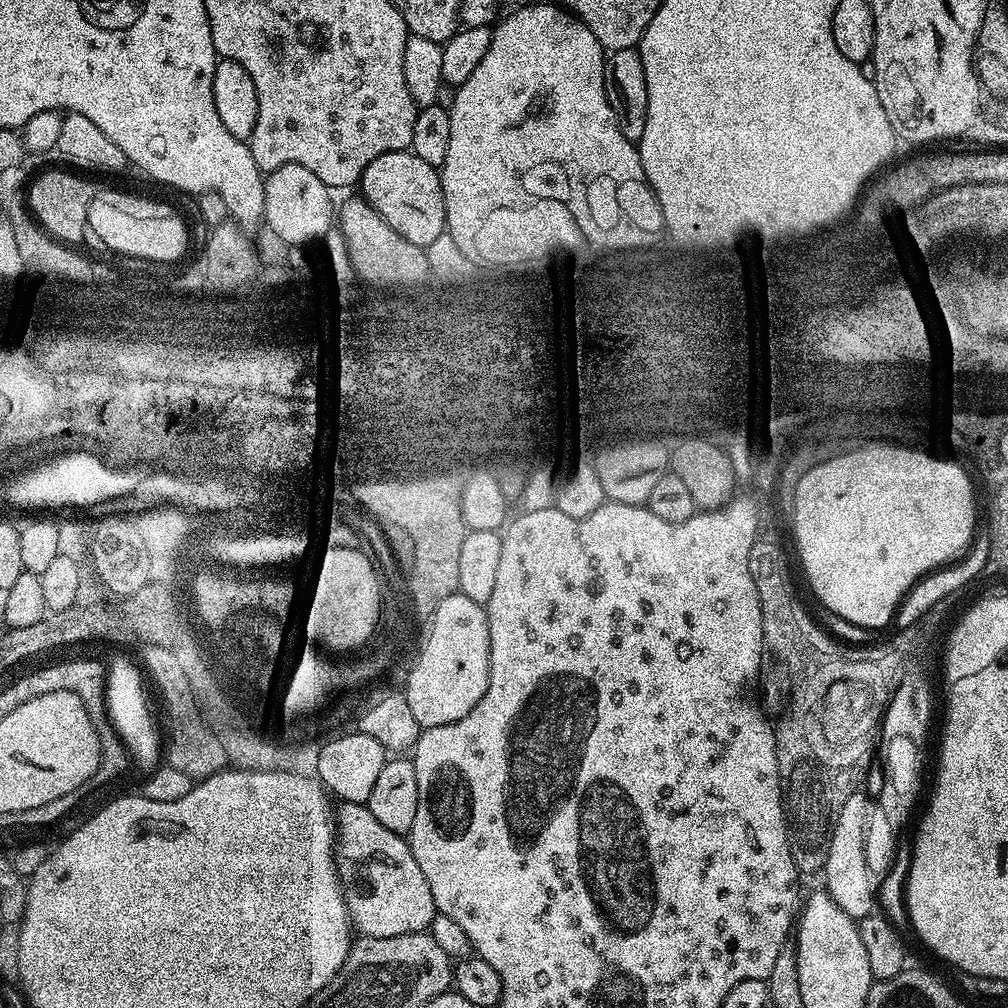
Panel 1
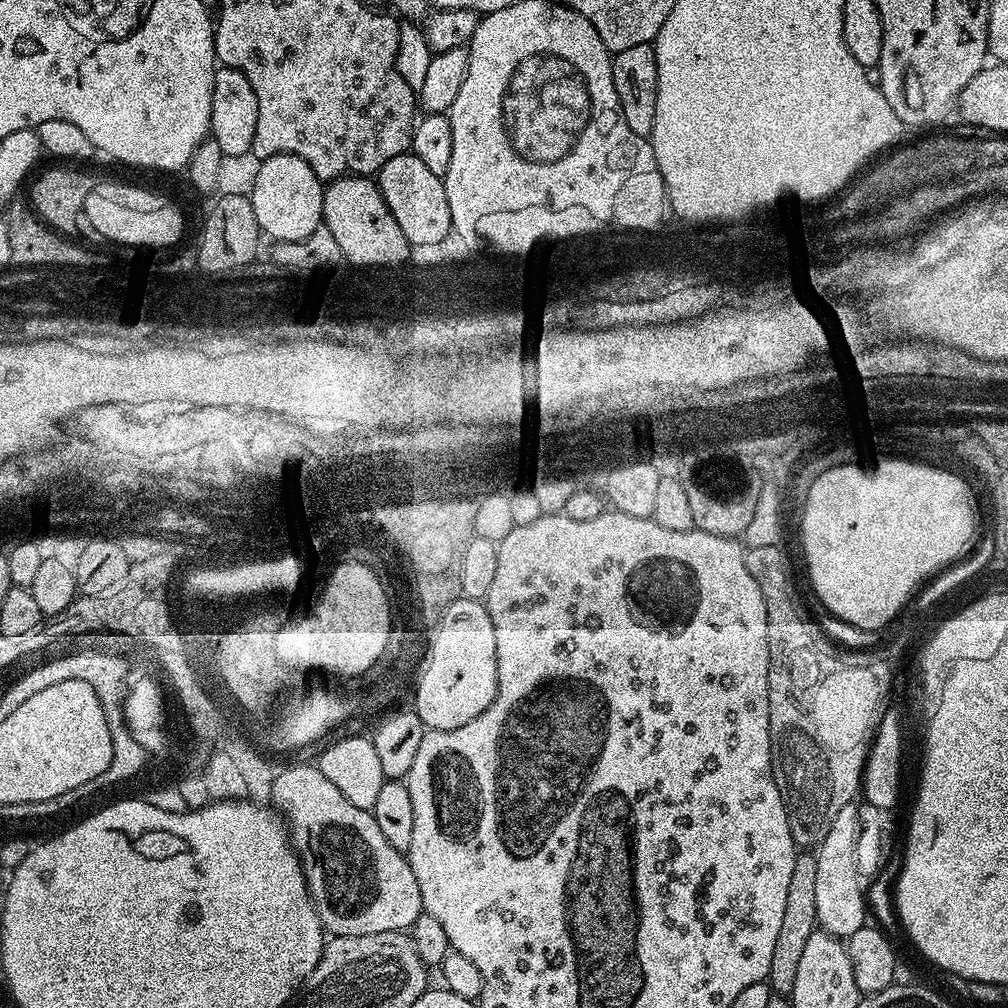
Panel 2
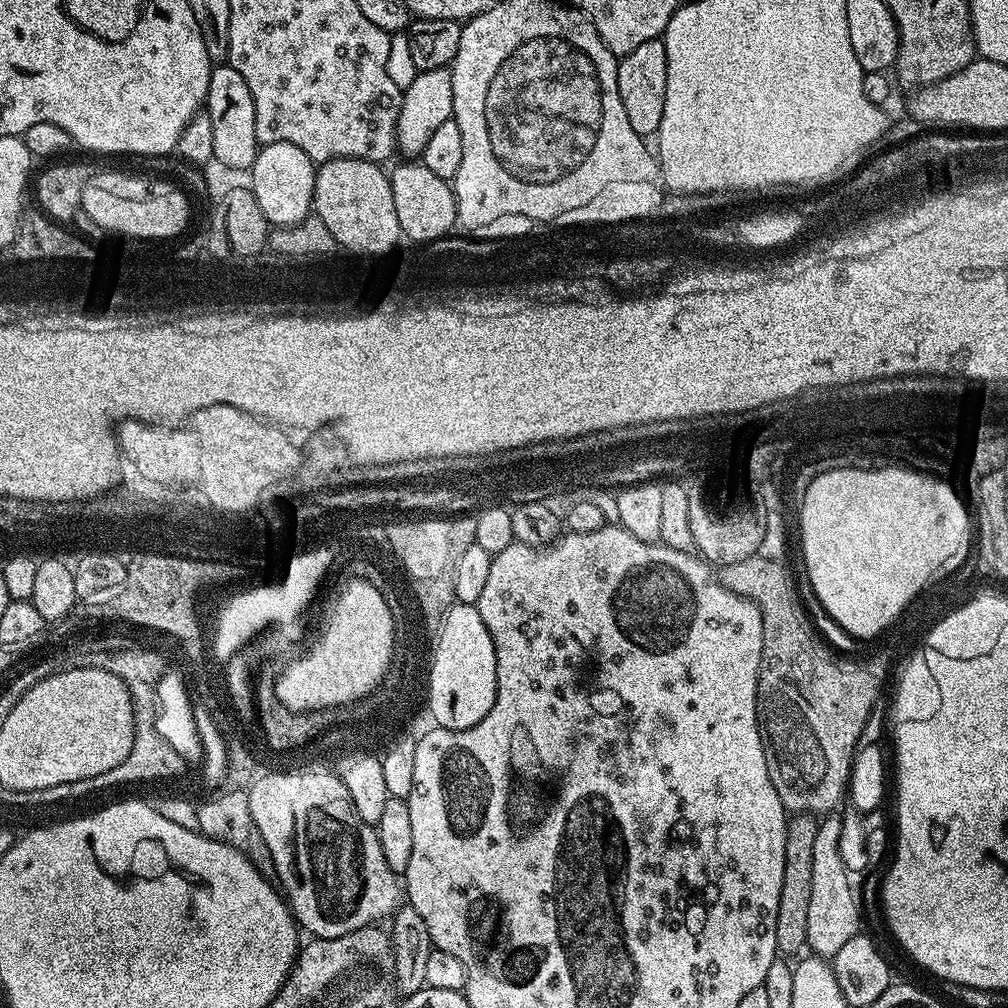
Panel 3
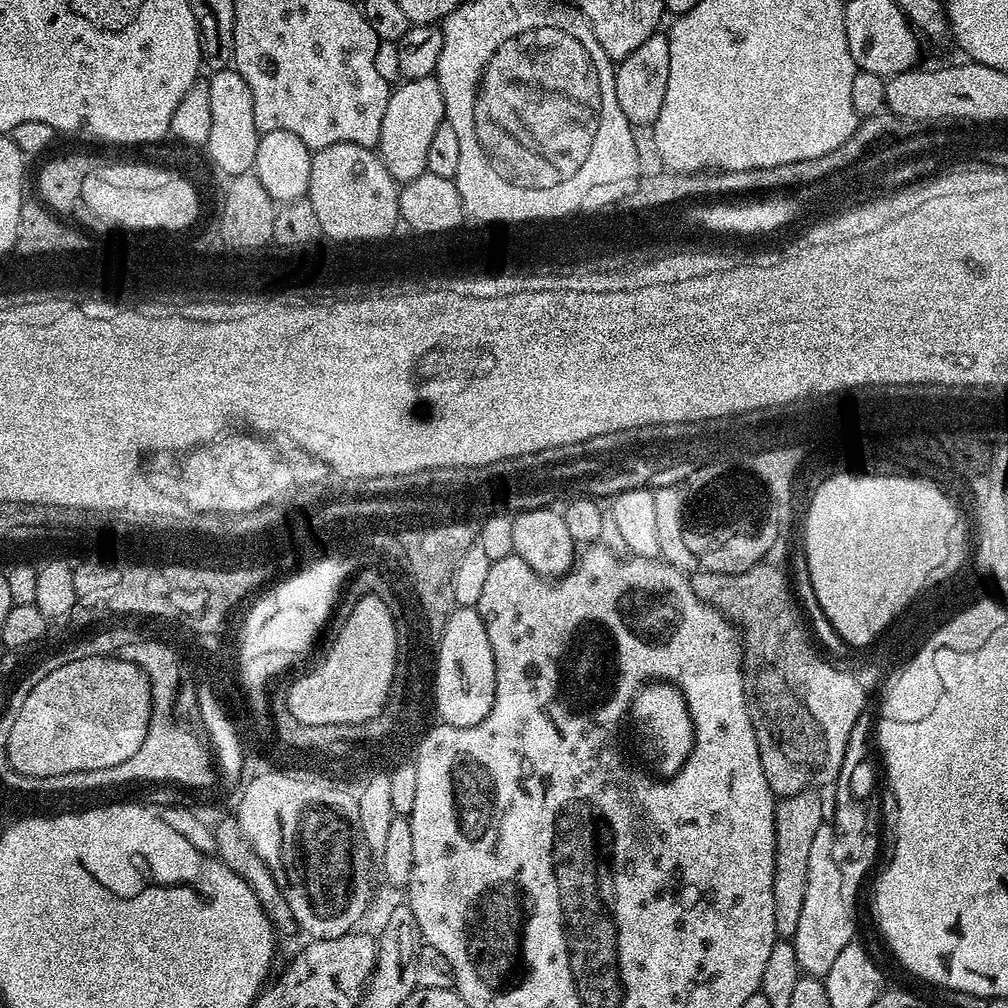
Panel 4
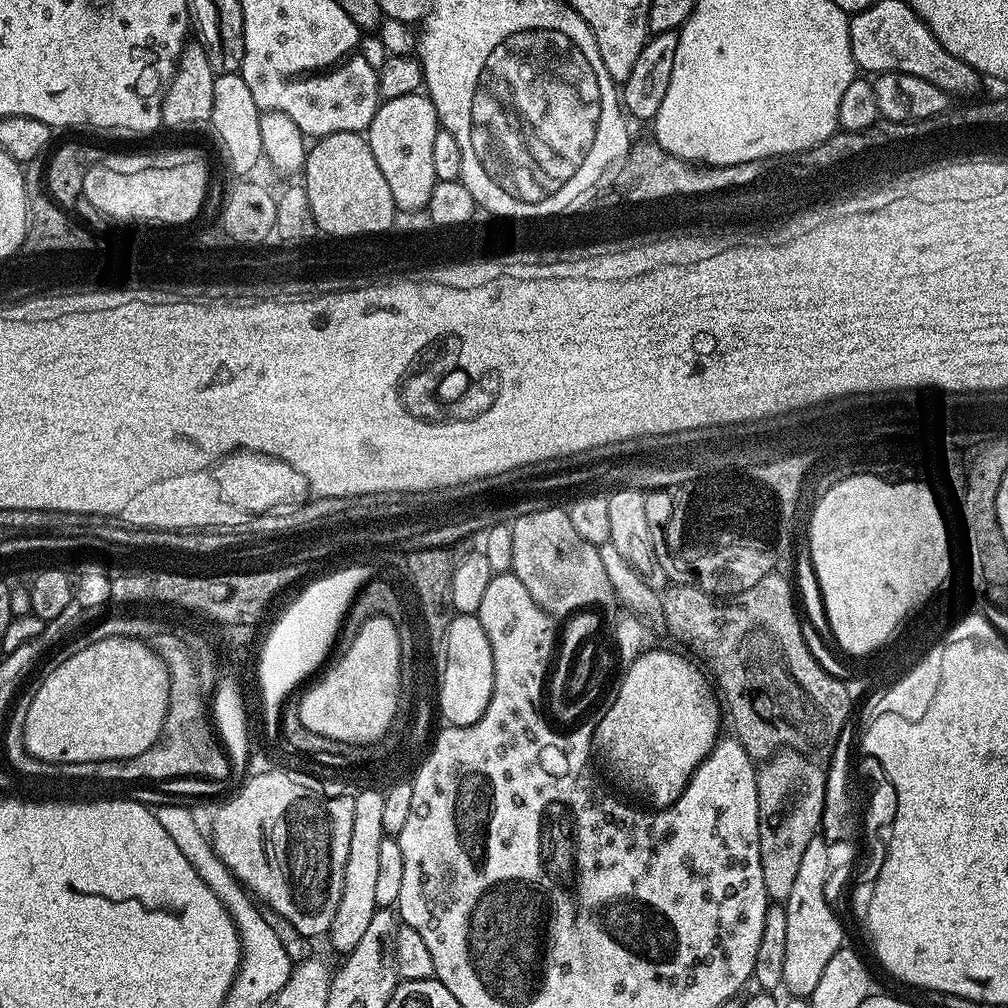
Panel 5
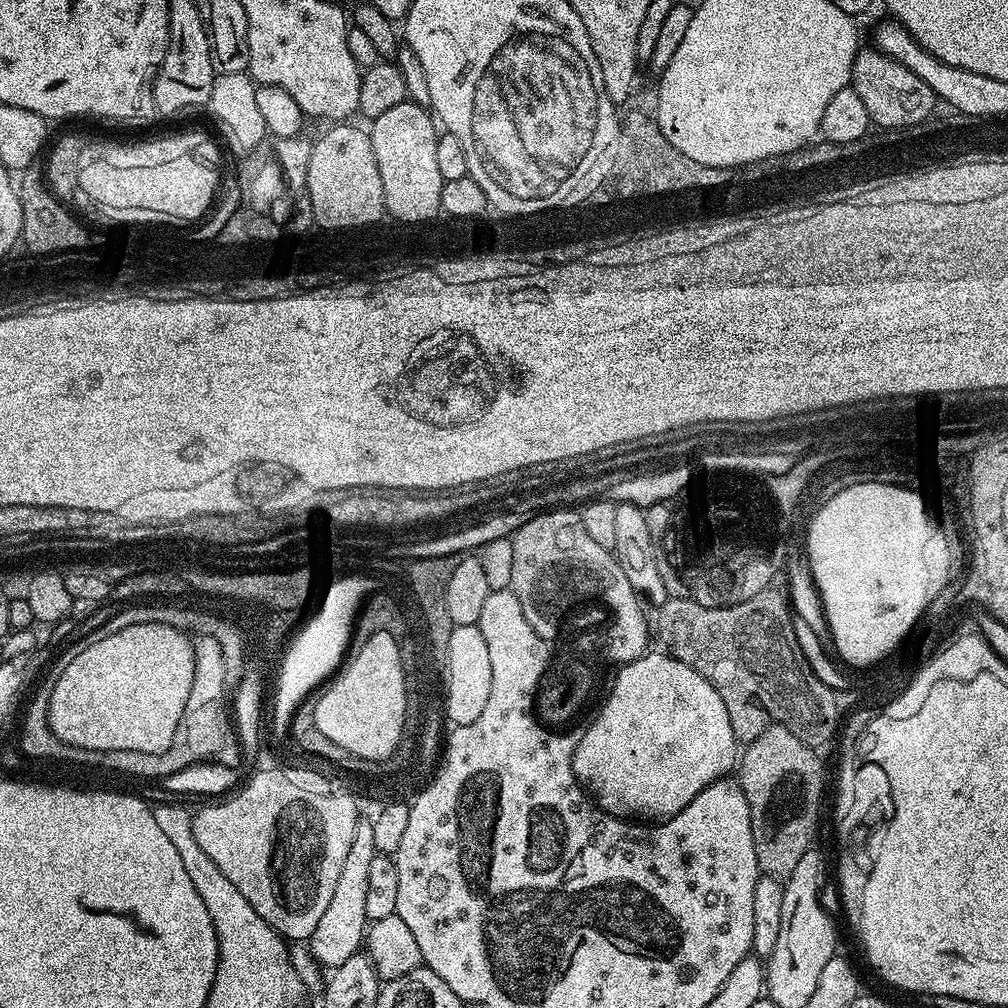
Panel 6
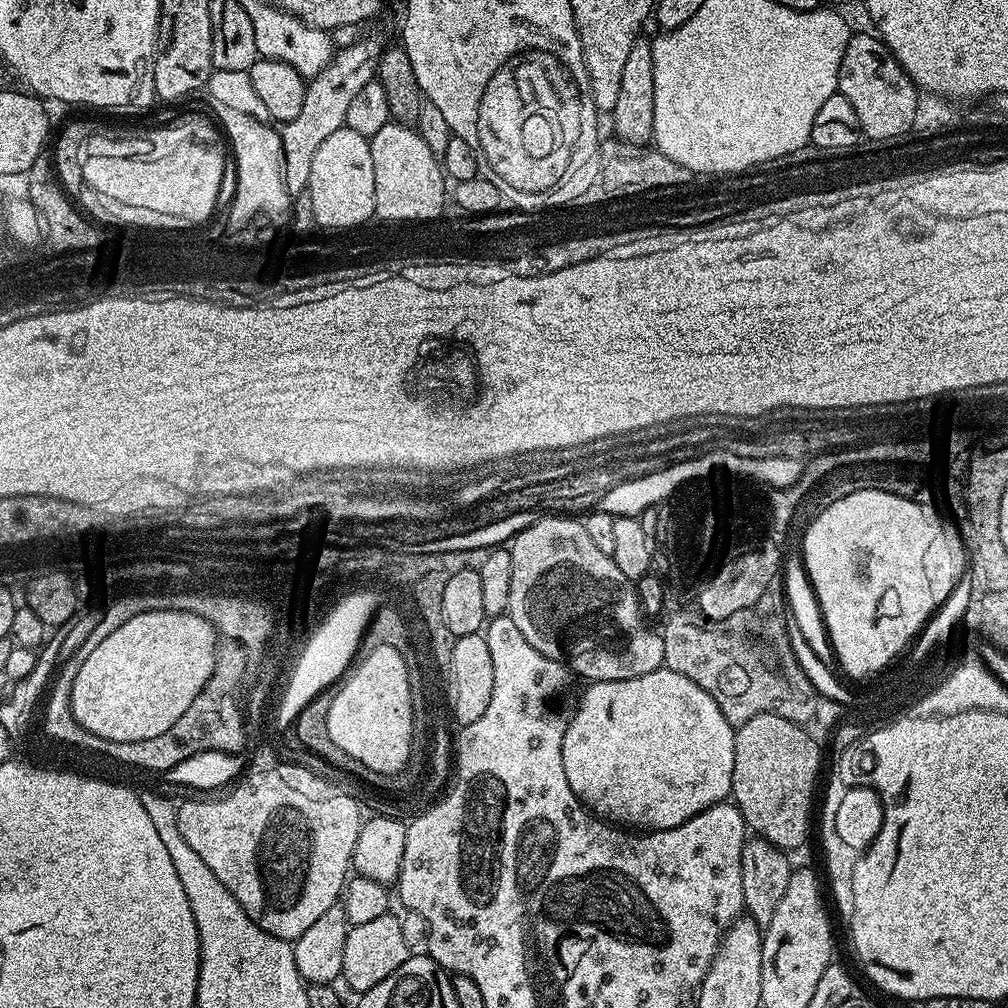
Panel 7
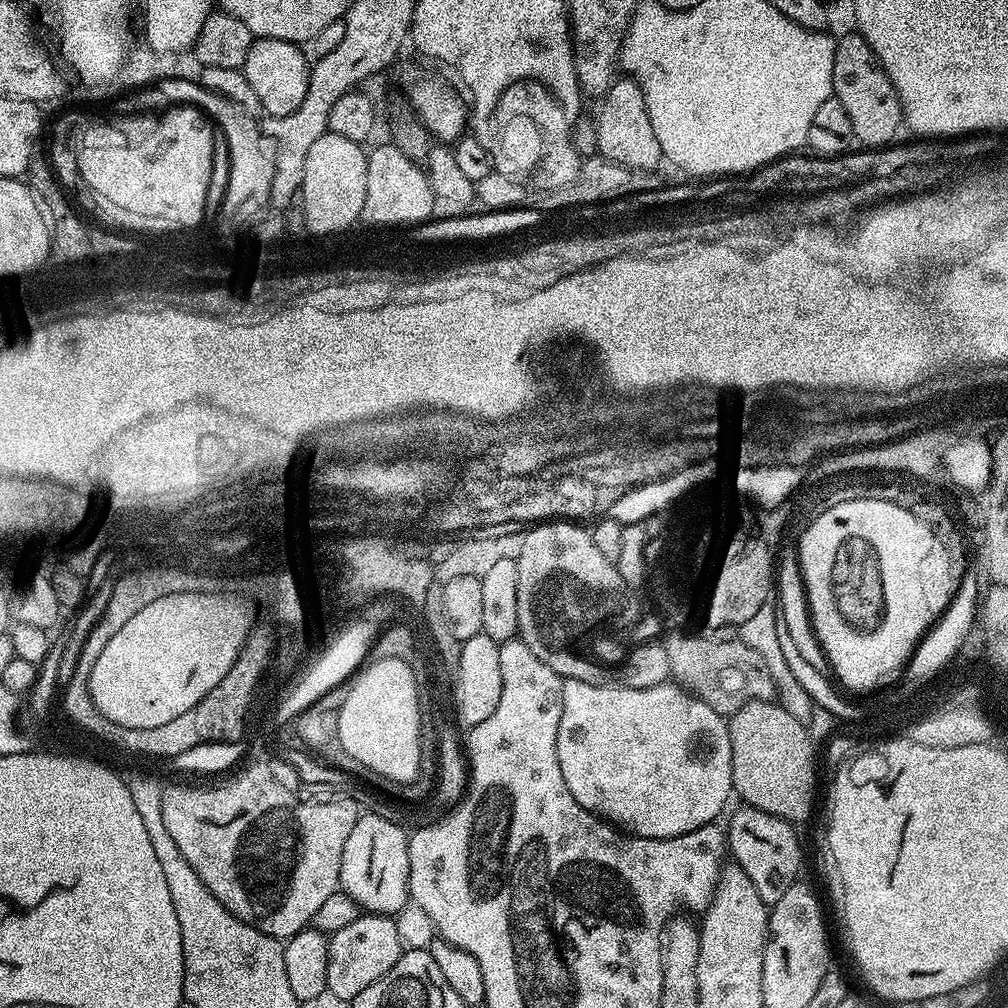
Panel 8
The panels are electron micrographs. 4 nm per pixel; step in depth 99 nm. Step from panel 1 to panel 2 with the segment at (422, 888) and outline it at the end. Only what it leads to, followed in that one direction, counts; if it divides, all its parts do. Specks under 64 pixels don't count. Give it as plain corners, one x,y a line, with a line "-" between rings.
308,764
288,768
285,772
277,771
276,780
271,786
271,798
271,803
283,813
290,825
292,846
300,858
308,895
316,906
325,933
332,936
361,936
411,929
412,923
424,911
418,878
414,878
414,870
410,870
407,855
394,850
394,846
386,842
369,809
354,806
354,802
349,802
346,794
342,794
342,790
338,790
338,786
334,786
334,782
330,782
319,767
312,765
311,768

